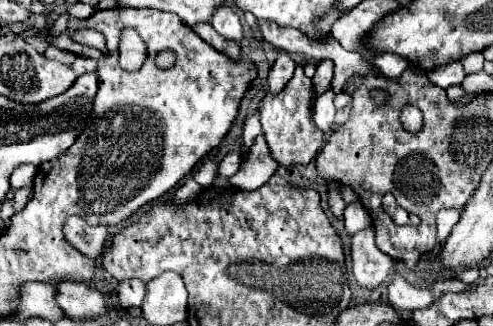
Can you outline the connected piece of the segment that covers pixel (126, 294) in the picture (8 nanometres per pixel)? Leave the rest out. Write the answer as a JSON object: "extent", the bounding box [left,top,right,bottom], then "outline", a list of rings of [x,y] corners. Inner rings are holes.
{"extent":[116,279,144,309],"outline":[[[138,279],[120,281],[116,295],[118,295],[118,305],[122,305],[122,309],[138,307],[144,299],[144,283]]]}

